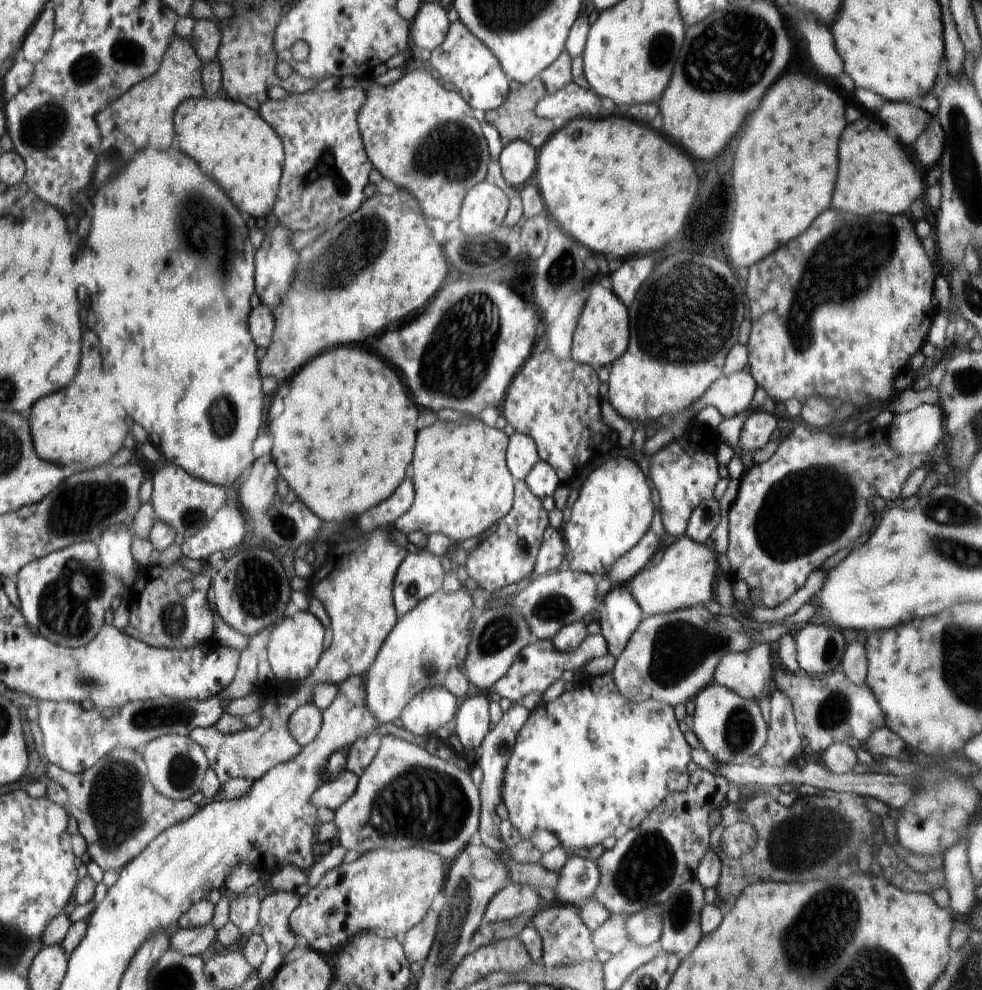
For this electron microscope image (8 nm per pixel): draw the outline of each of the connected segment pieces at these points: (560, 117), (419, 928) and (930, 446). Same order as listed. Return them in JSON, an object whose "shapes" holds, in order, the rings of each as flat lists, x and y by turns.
{"shapes":[[[572,81,558,92,547,93,537,105,536,113,562,127,580,116,598,116,604,107,604,98]],[[430,910,424,921,406,931,403,946,405,955,411,963,418,962,422,964,430,954,439,919,440,914]],[[922,403,907,413,892,416,892,422,885,430,895,451,931,455,938,443,946,438,945,416,940,404]]]}

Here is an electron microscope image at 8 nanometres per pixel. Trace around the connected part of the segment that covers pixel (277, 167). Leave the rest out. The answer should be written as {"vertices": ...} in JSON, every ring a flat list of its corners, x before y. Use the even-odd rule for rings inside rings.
{"vertices":[[205,95,199,99,189,98,181,103,182,106,177,106,178,118,173,118,174,122,178,122,180,150,186,150,190,158,198,158,198,162,202,162,202,170,210,170,210,174,214,174,214,178,222,182,222,190,226,190,226,194,234,198,236,207,242,211,242,214,247,214,248,217,253,216,263,222,263,219,273,212,283,171,283,144,276,131,261,117,260,111,244,103,228,99,226,96]]}

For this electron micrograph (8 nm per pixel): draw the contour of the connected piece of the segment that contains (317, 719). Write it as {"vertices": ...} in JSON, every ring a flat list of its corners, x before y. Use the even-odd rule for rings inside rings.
{"vertices":[[314,701,300,705,289,716,289,734,303,747,316,740,317,734,321,732,324,724,324,715]]}

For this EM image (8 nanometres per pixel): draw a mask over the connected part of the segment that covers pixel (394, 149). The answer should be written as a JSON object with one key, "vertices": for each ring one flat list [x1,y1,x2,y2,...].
{"vertices":[[428,68,410,71,388,86,380,86,374,80,366,82,365,86,366,98,359,108,357,125,374,168,398,188,414,194,427,218,441,218,447,224,456,220,465,194,484,180,488,160,491,160,480,124,472,116,470,103,462,95,452,92,452,88,446,90,439,80,434,80]]}

